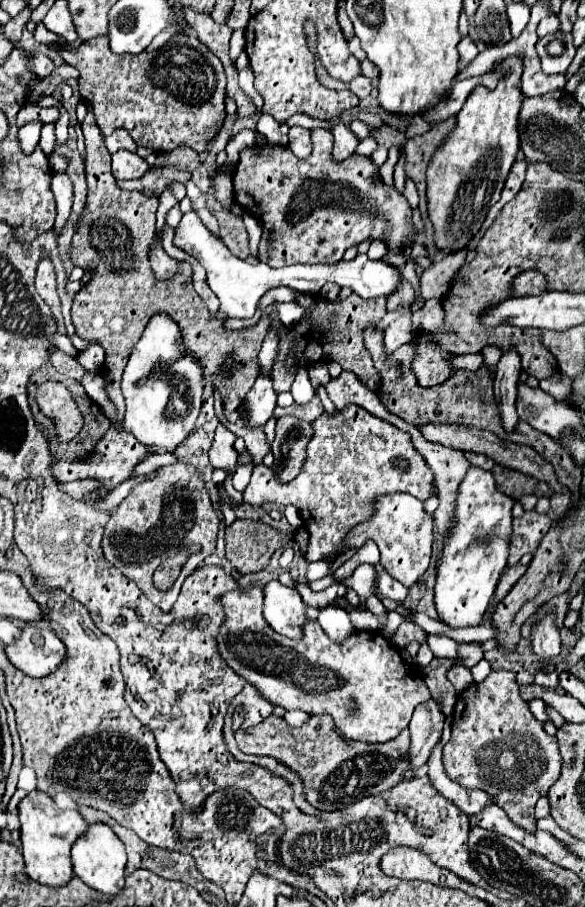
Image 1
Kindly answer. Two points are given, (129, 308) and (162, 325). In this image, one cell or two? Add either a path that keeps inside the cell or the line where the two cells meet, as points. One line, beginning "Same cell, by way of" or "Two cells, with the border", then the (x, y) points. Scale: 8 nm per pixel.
Two cells, with the border (137, 343), (141, 339), (150, 319), (159, 315), (159, 313), (163, 313), (170, 316), (173, 322), (176, 322), (177, 326), (181, 329), (182, 345)

